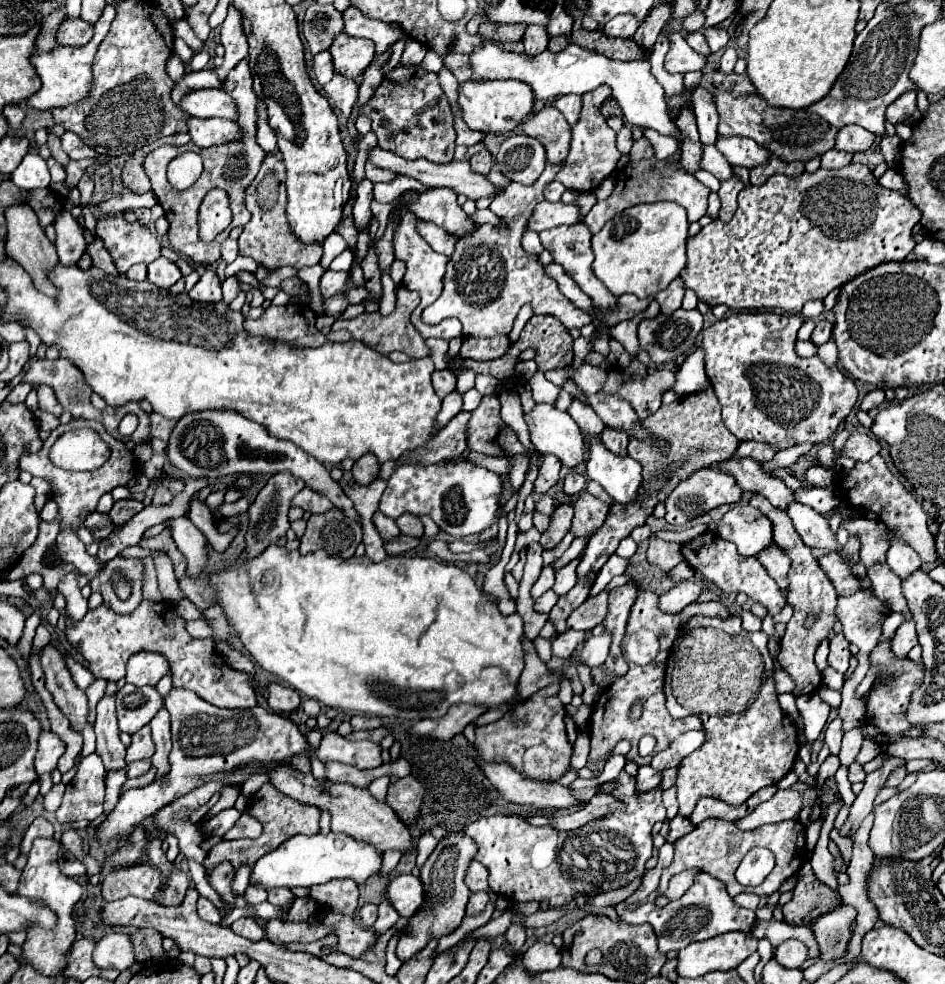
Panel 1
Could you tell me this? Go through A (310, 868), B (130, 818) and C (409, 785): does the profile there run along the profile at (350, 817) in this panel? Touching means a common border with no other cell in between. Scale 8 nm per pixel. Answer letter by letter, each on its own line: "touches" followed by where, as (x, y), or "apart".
A: touches (358, 840)
B: touches (275, 765)
C: touches (397, 814)

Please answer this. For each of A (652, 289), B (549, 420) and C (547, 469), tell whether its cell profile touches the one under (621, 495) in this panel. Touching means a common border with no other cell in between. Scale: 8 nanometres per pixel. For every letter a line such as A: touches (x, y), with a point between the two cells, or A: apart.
A: apart
B: touches (588, 450)
C: apart

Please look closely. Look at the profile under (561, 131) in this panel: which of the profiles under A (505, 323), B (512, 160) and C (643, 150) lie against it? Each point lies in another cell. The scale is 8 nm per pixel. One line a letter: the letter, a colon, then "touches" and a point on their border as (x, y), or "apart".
A: touches (555, 162)
B: touches (538, 140)
C: apart

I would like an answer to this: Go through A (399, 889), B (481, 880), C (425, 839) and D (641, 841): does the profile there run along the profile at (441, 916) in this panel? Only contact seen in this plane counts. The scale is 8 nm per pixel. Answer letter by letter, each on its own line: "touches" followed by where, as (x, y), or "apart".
A: touches (423, 900)
B: touches (465, 876)
C: touches (430, 853)
D: touches (474, 840)

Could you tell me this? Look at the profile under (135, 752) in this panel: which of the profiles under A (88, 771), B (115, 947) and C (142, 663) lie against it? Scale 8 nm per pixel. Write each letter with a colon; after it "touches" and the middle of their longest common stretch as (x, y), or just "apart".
A: apart
B: apart
C: apart

